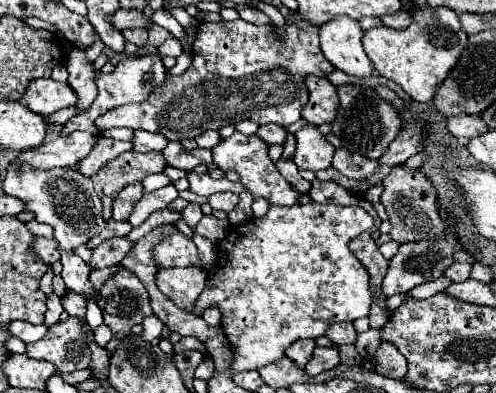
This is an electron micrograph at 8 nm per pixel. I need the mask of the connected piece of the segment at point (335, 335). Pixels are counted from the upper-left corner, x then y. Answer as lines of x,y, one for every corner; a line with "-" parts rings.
331,324
329,332
325,336
329,340
333,340
333,344
337,344
337,346
353,344
357,340
357,332
355,332
353,324

